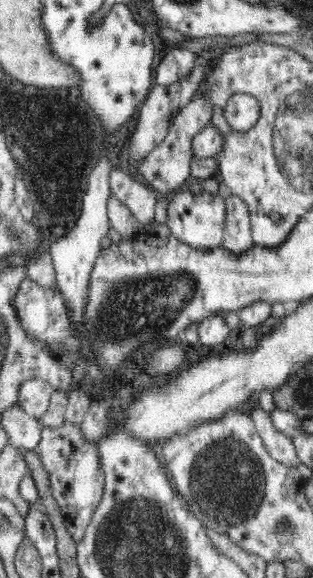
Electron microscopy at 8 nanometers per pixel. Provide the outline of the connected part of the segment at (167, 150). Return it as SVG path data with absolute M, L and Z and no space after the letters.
M206 95L192 99L180 112L175 113L171 120L170 129L166 137L144 158L138 168L140 175L144 177L146 186L156 189L158 193L174 193L176 189L182 191L187 186L187 182L192 180L191 163L193 151L191 143L193 137L210 125L214 113L214 104L206 101Z

